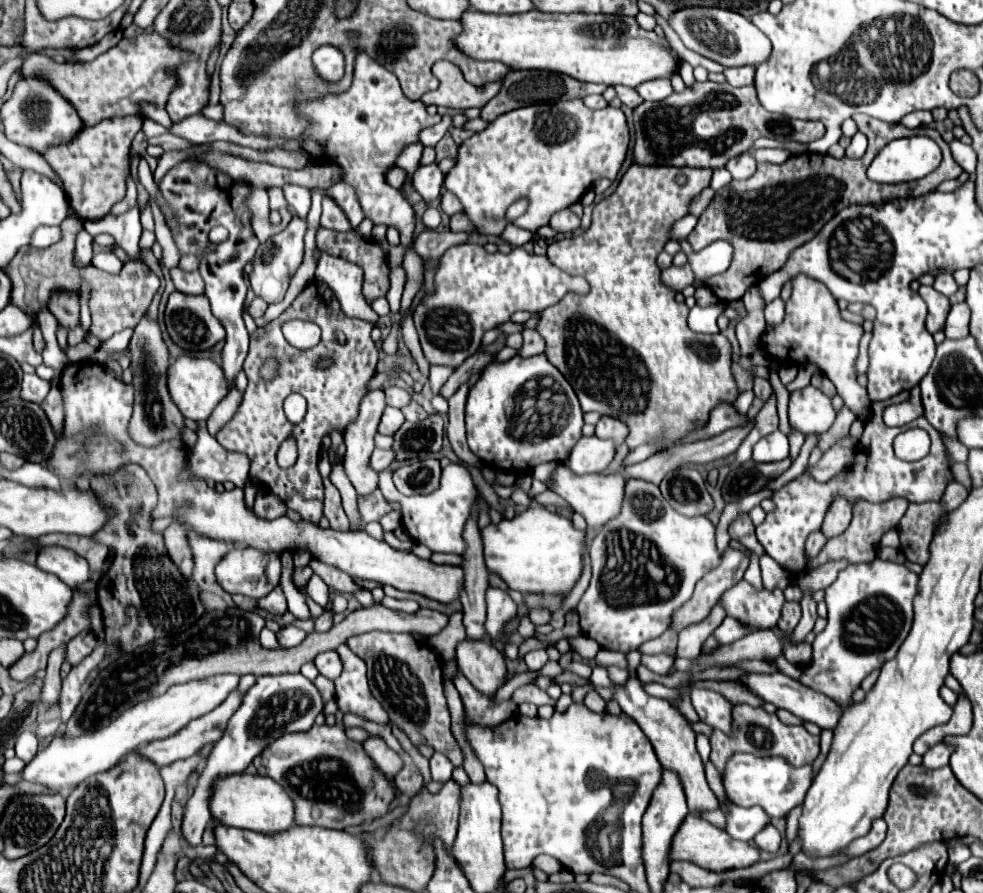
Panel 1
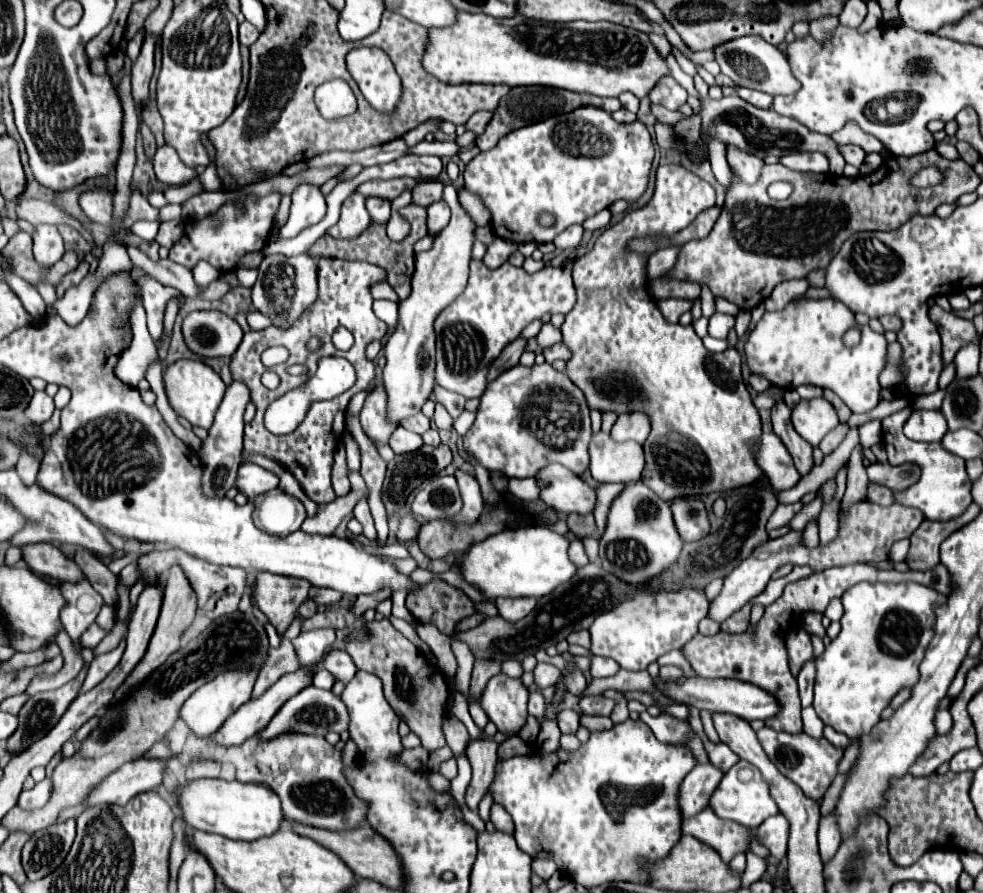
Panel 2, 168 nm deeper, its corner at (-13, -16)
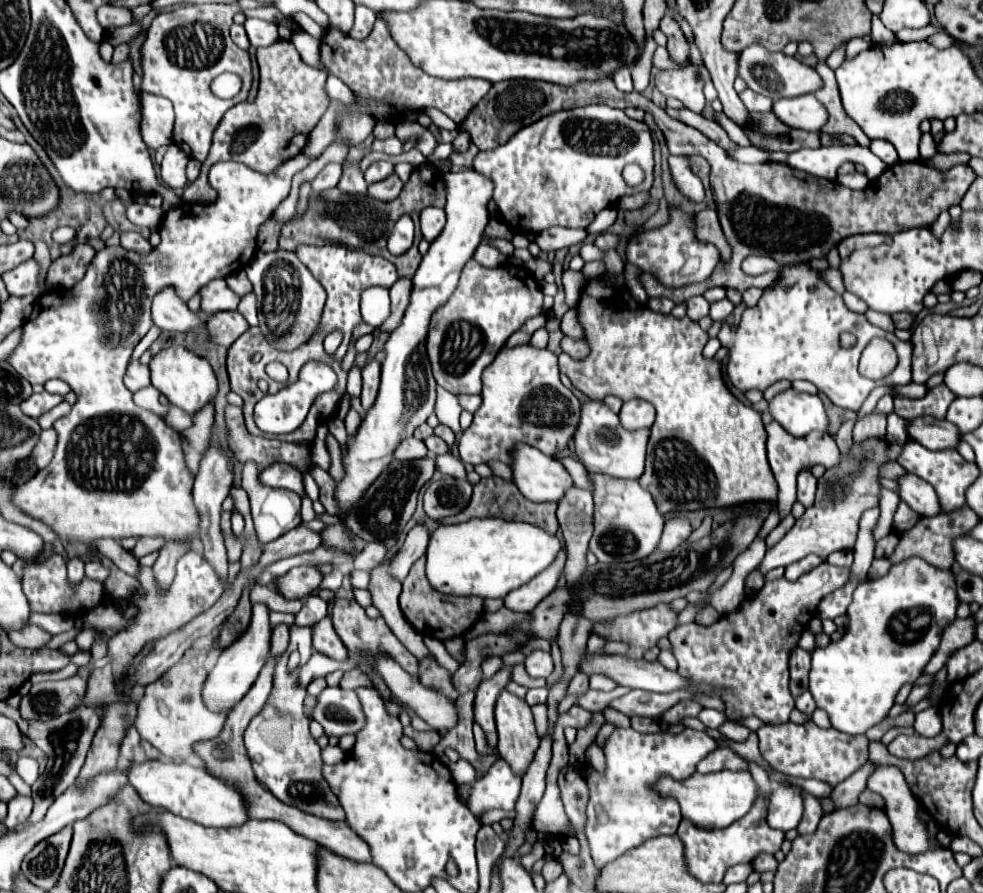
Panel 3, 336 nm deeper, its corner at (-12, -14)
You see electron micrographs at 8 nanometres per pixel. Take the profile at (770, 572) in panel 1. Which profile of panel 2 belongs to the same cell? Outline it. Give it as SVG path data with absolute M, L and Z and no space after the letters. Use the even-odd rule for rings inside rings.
M851 564L851 566L839 566L829 568L827 572L811 574L807 578L801 578L793 584L787 584L781 598L775 600L771 606L765 608L763 618L755 626L755 632L745 634L725 634L717 632L715 636L701 636L697 634L689 644L685 644L683 654L691 662L697 676L703 678L735 678L743 682L753 682L759 688L767 688L767 692L773 692L781 700L781 716L775 716L773 720L765 720L767 726L773 730L783 730L789 734L801 734L803 722L801 722L801 704L797 694L797 680L789 670L787 650L783 644L785 628L791 628L795 618L803 612L821 612L829 606L833 598L841 598L841 594L851 588L857 582L901 582L901 580L915 580L923 586L929 586L941 594L949 592L949 572L945 572L945 566L939 564L937 568L929 572L907 572L901 574L897 570L881 570L871 564Z

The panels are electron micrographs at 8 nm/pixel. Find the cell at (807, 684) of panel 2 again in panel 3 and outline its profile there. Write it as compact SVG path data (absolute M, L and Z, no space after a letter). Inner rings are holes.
M804 692L800 698L796 698L796 708L798 708L802 714L808 714L808 716L810 716L810 714L814 712L814 708L816 708L812 694L810 694L810 692Z

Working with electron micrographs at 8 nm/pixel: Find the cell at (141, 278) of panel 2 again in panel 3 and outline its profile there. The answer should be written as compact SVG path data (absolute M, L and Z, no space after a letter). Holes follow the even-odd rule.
M170 288L156 294L156 298L152 302L152 318L158 328L182 332L182 334L206 326L198 318L198 314L190 312L188 306L184 302L180 302L180 298L176 298L174 290L170 290Z

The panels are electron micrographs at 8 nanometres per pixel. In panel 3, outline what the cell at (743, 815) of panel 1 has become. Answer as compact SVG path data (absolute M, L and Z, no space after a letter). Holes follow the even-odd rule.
M780 786L772 792L770 796L770 806L768 806L768 824L772 828L778 828L778 830L792 830L800 824L800 818L802 818L802 812L804 812L804 800L800 798L802 796L802 788L798 786Z

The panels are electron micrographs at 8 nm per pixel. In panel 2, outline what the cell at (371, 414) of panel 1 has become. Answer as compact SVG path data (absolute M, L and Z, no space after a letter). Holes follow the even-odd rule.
M377 386L373 392L369 392L359 420L373 444L389 442L391 434L395 432L395 424L391 424L387 418L387 394L383 386Z

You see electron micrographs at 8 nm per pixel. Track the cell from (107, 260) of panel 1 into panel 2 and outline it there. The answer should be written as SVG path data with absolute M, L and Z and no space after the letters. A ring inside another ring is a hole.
M139 298L131 302L129 310L129 320L131 320L131 330L133 330L133 342L131 348L125 350L115 366L115 376L123 380L129 386L137 386L141 378L145 378L145 370L149 362L157 360L157 348L147 332L145 326L145 308Z

